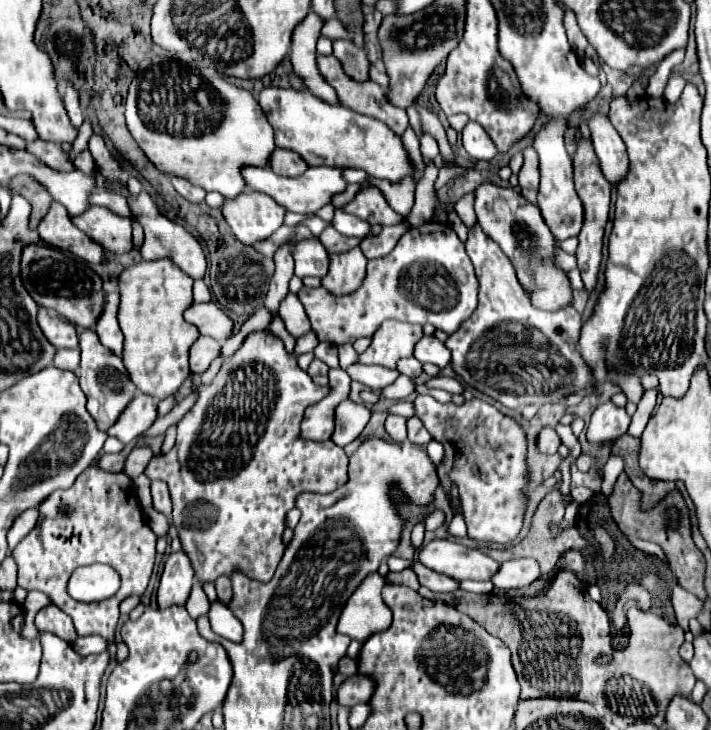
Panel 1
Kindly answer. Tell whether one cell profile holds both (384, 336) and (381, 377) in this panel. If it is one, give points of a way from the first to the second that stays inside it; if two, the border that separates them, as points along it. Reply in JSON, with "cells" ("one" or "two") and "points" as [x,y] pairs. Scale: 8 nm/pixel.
{"cells":"two","points":[[356,363],[365,364],[366,366],[371,366],[372,364],[379,364],[380,366],[386,366],[386,368],[396,369]]}

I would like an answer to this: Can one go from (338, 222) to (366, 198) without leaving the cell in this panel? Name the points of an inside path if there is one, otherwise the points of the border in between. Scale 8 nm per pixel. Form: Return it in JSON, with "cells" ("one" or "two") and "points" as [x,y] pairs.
{"cells":"two","points":[[346,209],[350,214],[367,222],[371,229]]}

